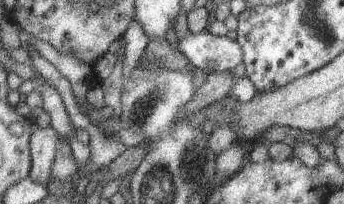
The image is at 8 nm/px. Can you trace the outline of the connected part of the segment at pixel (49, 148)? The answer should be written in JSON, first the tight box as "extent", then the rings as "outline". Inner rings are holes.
{"extent":[29,120,60,183],"outline":[[[30,120],[31,136],[30,151],[32,153],[32,171],[29,172],[33,180],[47,183],[51,175],[51,167],[55,160],[60,134],[52,127],[38,127],[34,120]]]}

